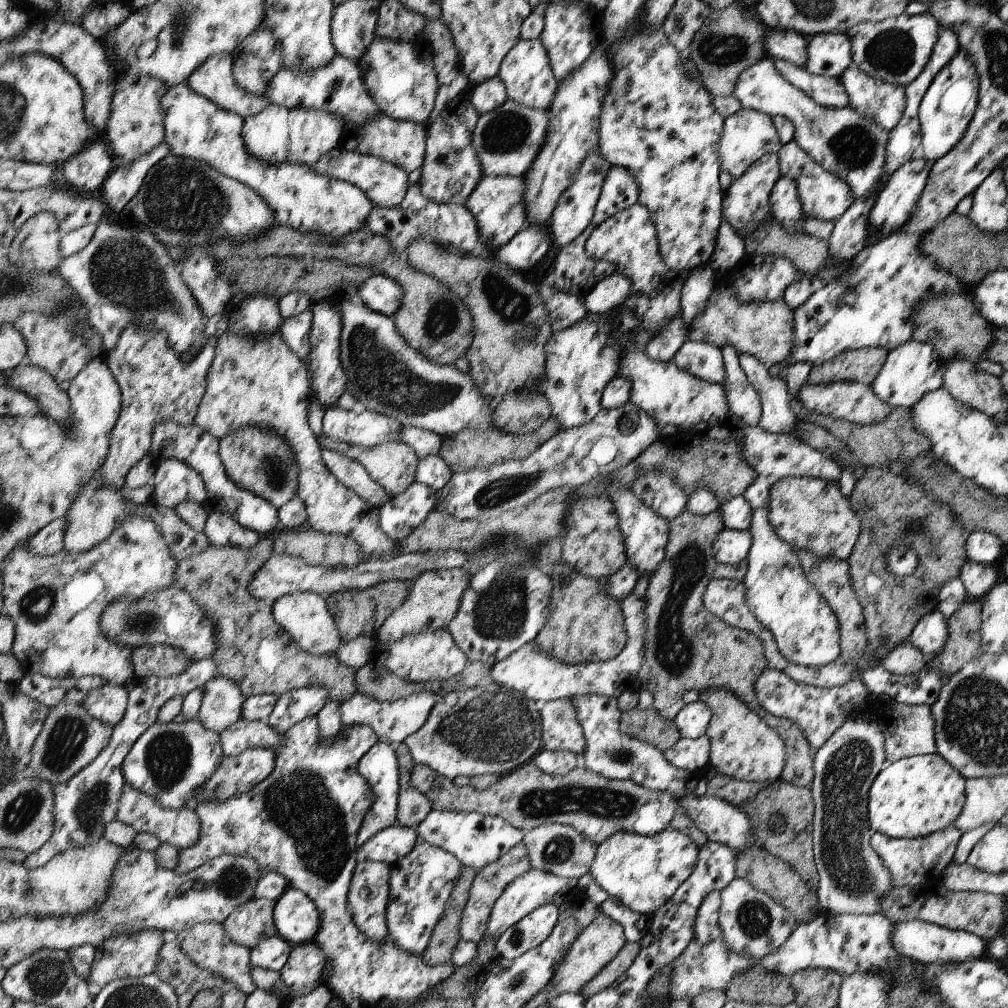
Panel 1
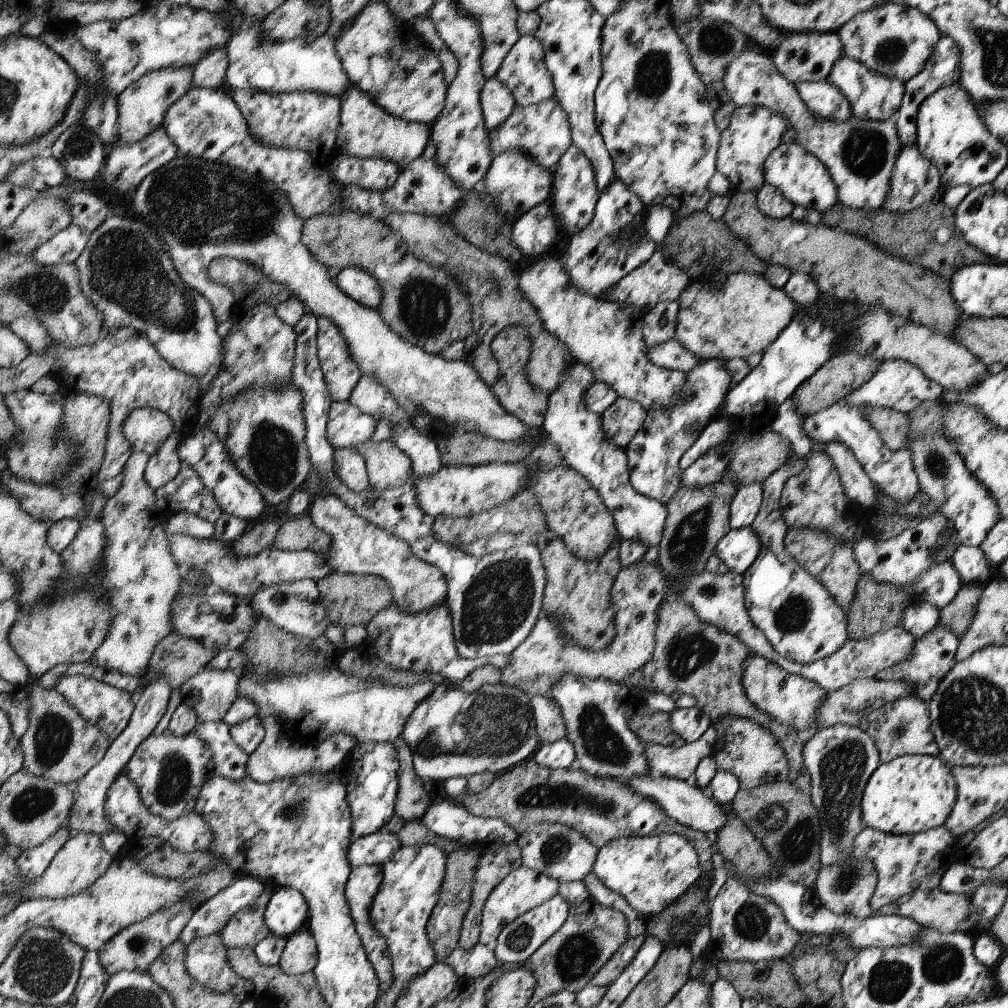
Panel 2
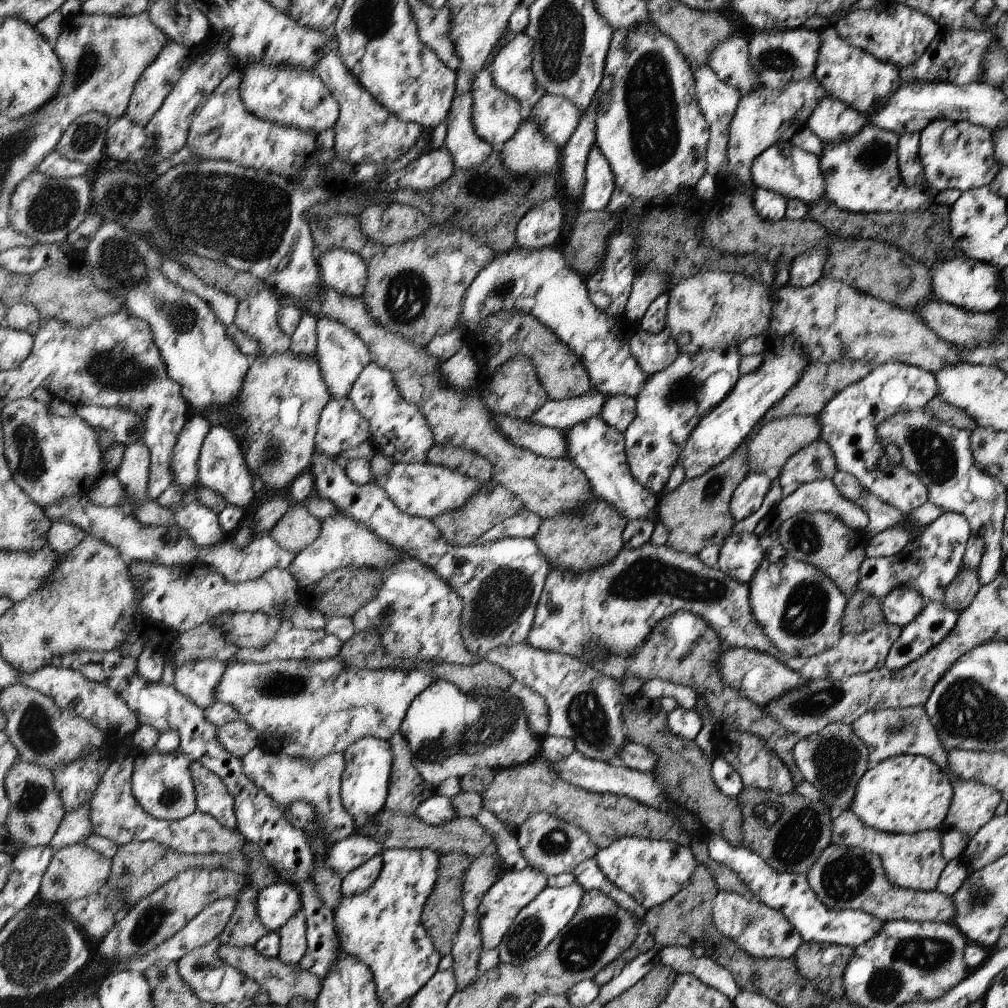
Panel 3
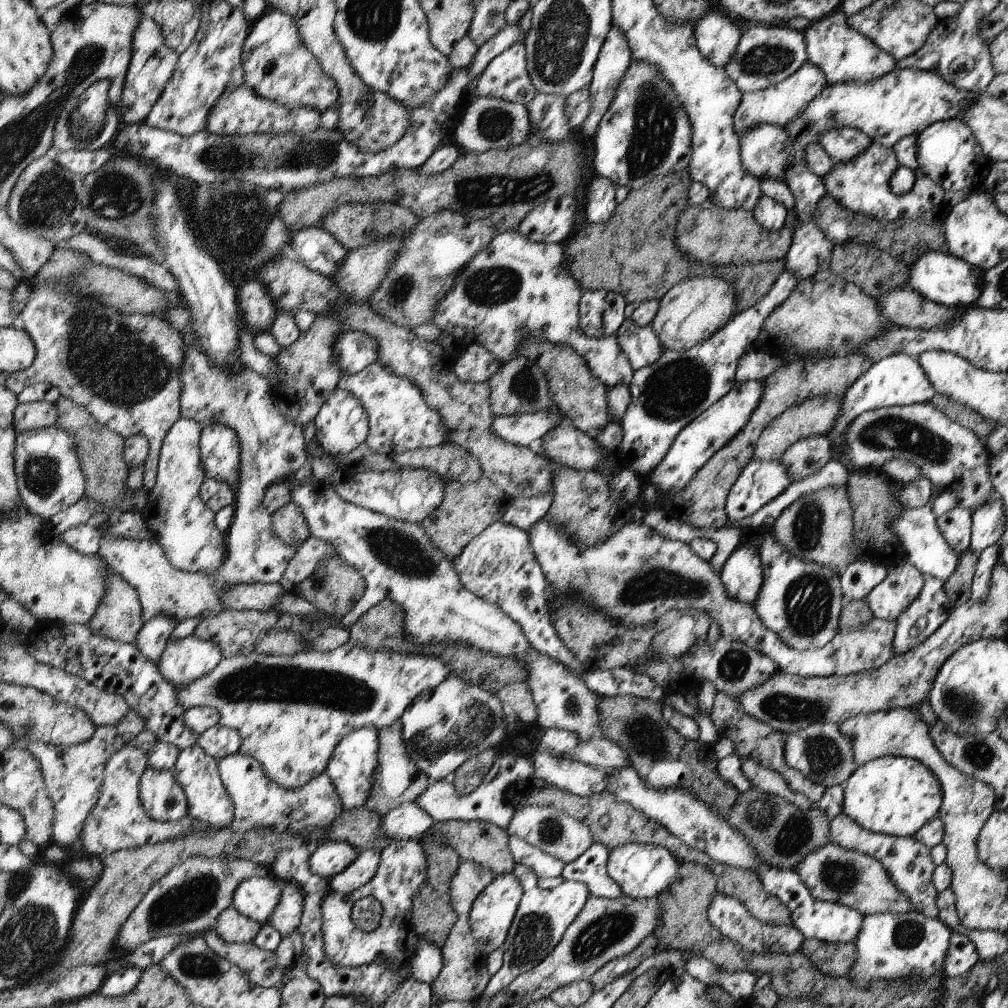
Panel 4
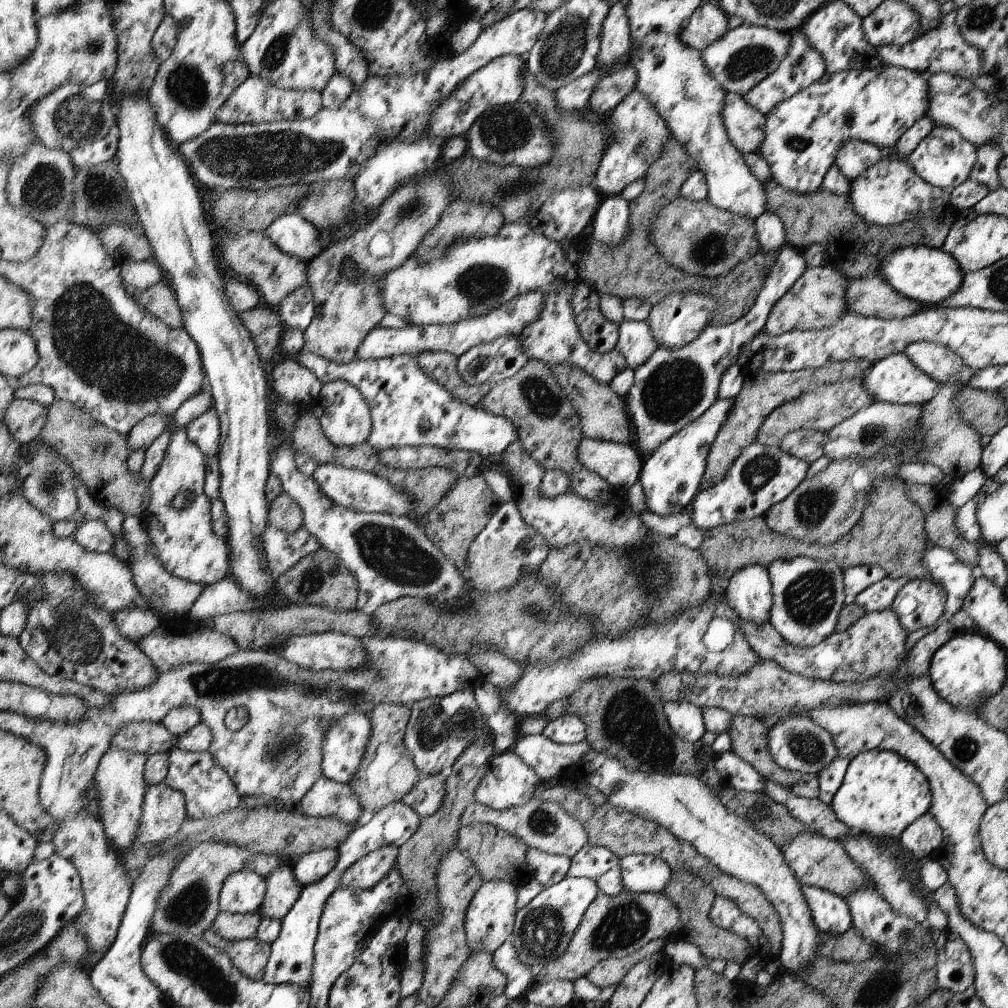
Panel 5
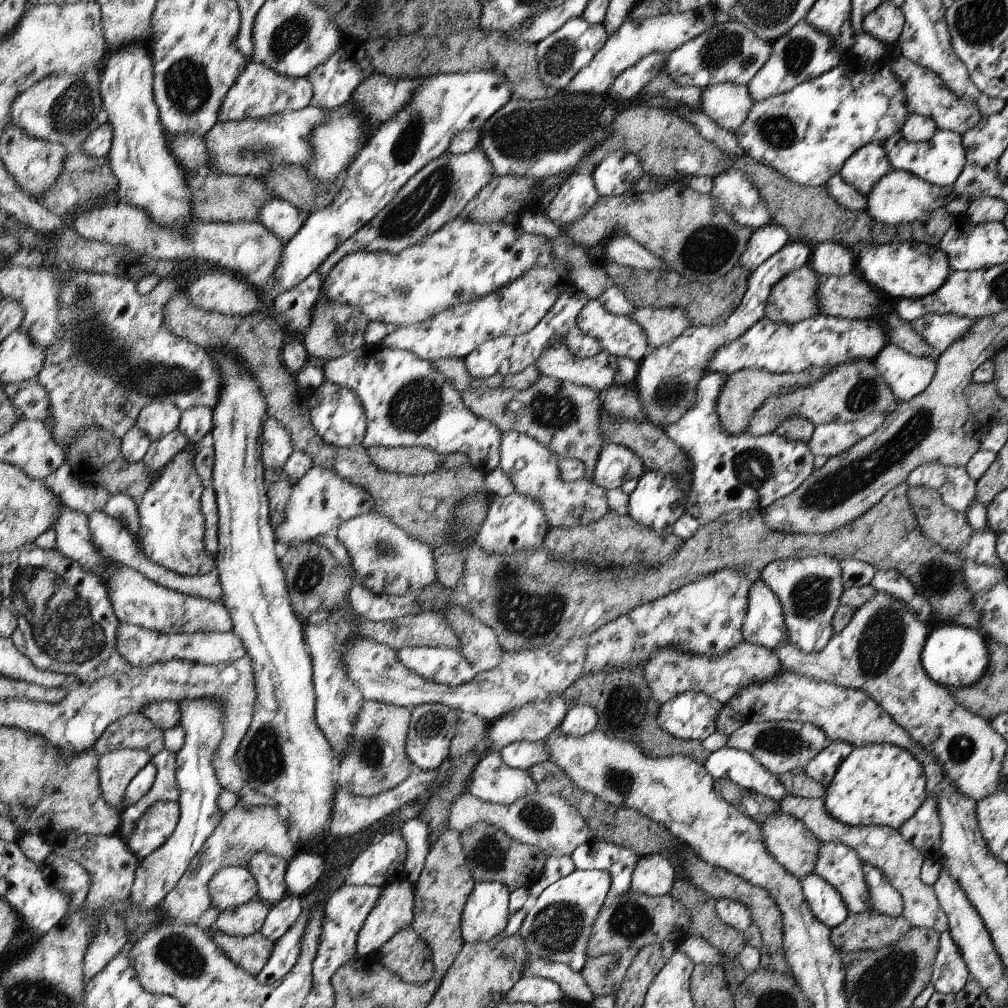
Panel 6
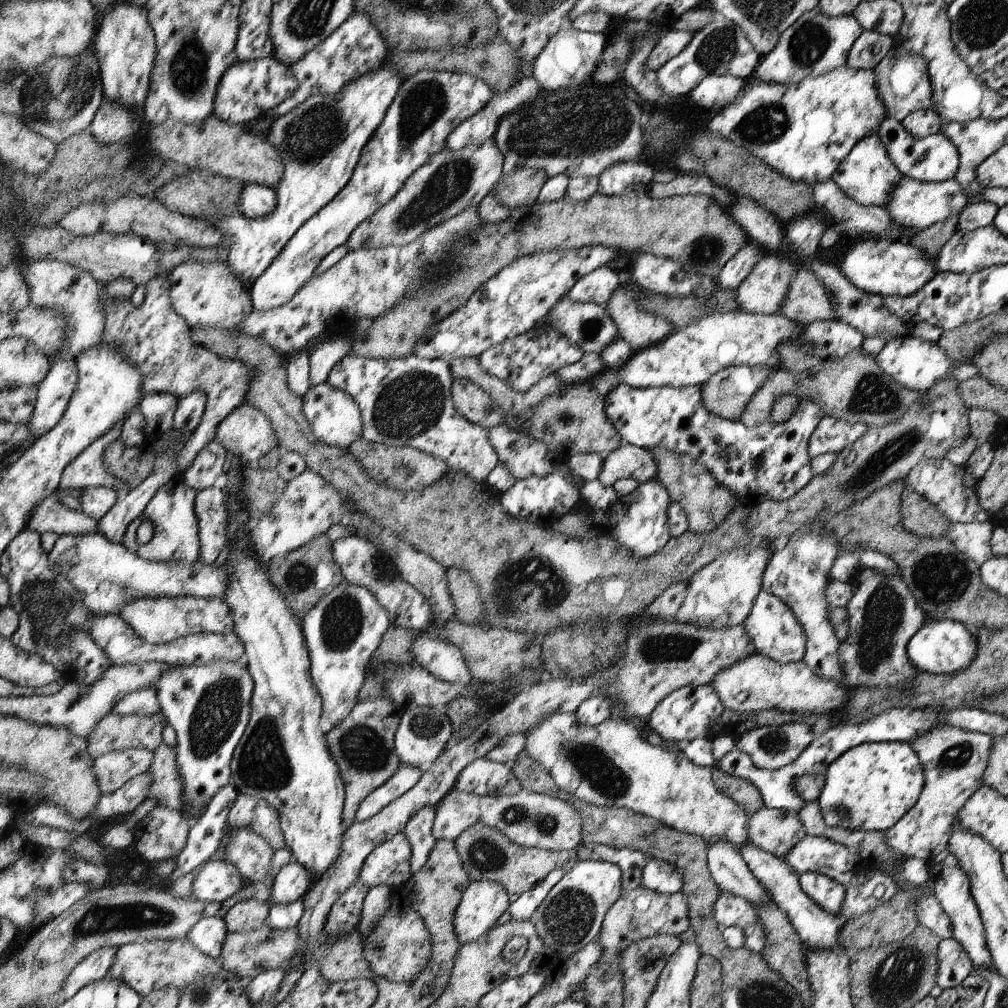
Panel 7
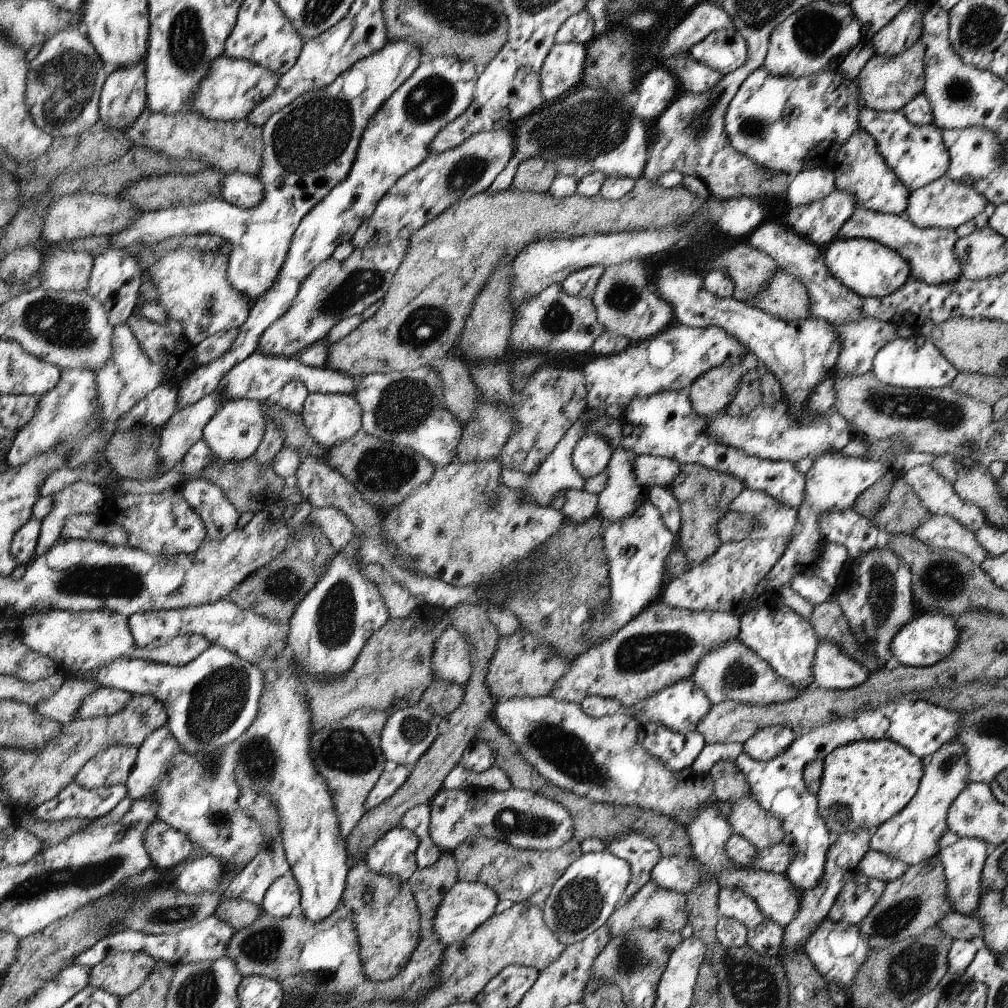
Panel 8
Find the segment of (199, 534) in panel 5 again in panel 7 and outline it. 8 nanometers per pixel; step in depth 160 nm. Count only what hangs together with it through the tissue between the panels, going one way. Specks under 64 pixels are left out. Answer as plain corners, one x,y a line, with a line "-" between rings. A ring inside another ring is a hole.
181,473
172,476
170,481
154,493
141,516
128,525
123,545
149,561
169,563
184,561
188,564
200,560
201,542
199,541
199,517
195,511
196,496
198,491
183,481
-
145,520
150,520
152,523
153,536
148,543
140,545
136,541
136,530

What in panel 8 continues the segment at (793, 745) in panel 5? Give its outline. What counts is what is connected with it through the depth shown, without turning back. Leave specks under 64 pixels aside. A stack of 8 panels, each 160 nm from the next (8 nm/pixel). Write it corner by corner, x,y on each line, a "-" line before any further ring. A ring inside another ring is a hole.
782,725
764,727
750,740
743,743
743,751
753,759
771,761
788,750
798,738
798,732

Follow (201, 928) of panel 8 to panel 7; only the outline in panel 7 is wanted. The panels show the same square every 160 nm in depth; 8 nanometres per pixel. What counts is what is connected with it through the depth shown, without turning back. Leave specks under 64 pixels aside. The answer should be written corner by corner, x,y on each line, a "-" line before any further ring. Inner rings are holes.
219,914
213,917
202,917
185,937
204,951
204,954
220,959
227,933
226,922
224,922
222,914

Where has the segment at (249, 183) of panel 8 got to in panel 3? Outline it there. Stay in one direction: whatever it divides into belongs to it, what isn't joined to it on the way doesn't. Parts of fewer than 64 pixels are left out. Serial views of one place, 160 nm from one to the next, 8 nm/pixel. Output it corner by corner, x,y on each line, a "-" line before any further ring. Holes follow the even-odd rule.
334,249
320,253
316,250
317,261
320,267
320,278
324,288
334,289
341,295
349,297
362,297
367,286
367,263
358,253
352,253
342,249

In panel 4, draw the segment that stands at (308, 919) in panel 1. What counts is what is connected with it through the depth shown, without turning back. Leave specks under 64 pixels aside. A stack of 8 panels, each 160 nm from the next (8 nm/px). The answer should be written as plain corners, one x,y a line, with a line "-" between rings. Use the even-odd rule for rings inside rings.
268,875
243,880
243,884
235,890
233,903
236,910
260,924
270,922
272,913
279,906
285,883
276,876
269,878

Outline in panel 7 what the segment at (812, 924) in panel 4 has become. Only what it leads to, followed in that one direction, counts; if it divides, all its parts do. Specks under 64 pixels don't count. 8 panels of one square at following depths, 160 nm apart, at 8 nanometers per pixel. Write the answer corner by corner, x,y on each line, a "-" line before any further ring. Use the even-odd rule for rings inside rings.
807,872
799,875
800,886
804,892
830,914
840,916
846,901
844,885
831,879
828,875

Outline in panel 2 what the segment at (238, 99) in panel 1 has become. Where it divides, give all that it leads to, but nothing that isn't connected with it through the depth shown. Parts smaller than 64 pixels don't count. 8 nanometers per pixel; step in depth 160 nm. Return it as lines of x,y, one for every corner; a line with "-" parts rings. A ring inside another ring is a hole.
224,48
209,52
195,66
192,86
203,89
228,91
234,97
234,89
229,86
226,80
228,67
228,55

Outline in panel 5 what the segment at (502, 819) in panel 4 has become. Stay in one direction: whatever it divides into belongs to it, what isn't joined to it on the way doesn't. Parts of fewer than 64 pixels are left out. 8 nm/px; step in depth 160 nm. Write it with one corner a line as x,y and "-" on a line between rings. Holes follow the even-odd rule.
508,750
502,754
496,753
489,762
486,774
474,790
475,801
492,807
495,811
503,811
512,807
522,806
533,797
533,792
540,784
536,771
524,759
-
444,769
433,777
421,777
418,785
402,801
413,808
421,819
430,818
443,805
449,773
449,769

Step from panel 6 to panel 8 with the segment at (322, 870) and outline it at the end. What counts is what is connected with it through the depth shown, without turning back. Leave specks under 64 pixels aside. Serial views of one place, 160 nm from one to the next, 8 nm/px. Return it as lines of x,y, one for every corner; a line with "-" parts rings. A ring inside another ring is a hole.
292,872
276,880
267,890
263,898
262,913
268,913
276,918
284,918
298,911
302,891
298,880

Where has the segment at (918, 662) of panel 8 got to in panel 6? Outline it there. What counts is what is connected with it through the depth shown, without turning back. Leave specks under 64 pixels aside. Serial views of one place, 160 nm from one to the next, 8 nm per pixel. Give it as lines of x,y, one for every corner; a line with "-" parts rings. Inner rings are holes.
942,622
930,629
930,637
924,642
922,653
923,670
931,679
941,686
973,686
987,673
991,663
988,639
976,628
966,627
958,623

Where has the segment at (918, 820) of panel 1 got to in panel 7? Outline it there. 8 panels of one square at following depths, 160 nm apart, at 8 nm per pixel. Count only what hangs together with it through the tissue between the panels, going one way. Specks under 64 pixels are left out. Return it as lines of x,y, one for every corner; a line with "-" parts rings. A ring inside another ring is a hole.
900,741
867,742
847,750
826,768
824,788
818,806
829,827
861,831
887,831
906,816
919,800
926,784
926,772
911,743

